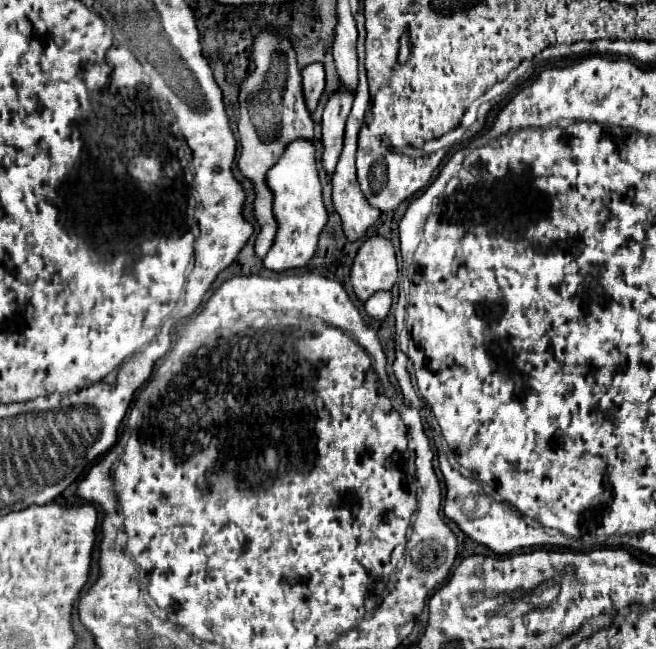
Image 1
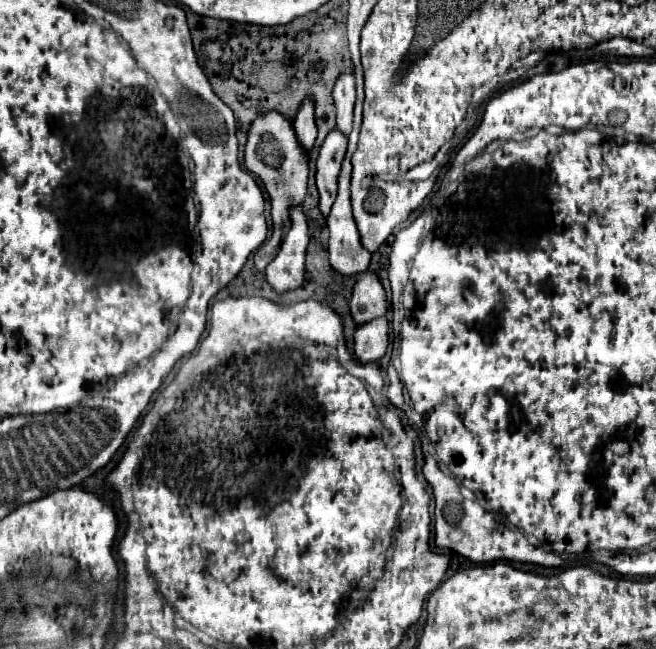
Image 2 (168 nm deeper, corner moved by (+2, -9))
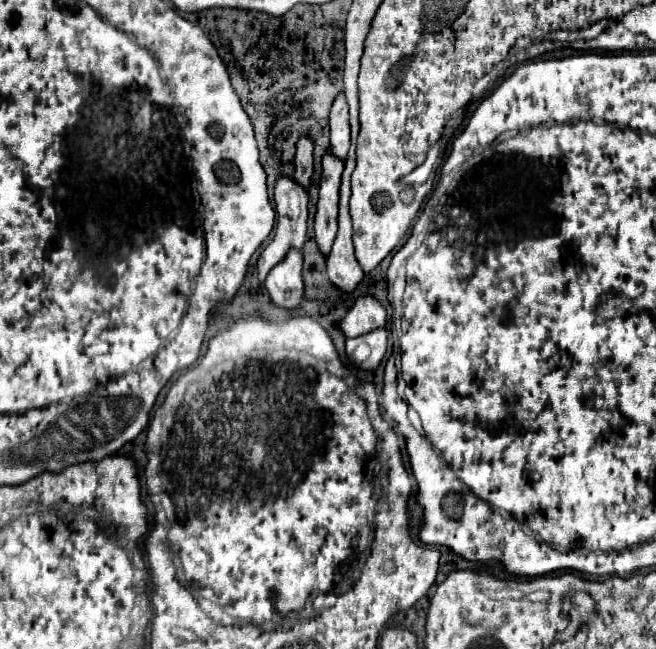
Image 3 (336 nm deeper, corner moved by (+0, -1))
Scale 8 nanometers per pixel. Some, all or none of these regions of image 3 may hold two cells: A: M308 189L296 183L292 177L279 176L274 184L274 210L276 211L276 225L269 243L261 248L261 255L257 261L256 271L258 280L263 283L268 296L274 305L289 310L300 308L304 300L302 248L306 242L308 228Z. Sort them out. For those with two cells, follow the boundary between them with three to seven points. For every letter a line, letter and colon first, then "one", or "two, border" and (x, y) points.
A: two, border (301, 249), (291, 247), (268, 272), (264, 283)

